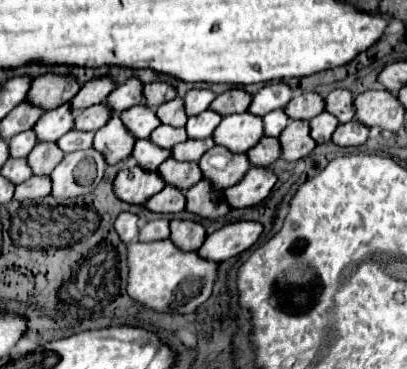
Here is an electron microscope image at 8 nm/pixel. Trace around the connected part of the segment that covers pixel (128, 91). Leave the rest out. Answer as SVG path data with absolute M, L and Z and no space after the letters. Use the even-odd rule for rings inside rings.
M128 78L106 98L106 104L114 110L114 114L120 114L130 106L142 104L142 82L138 78Z

